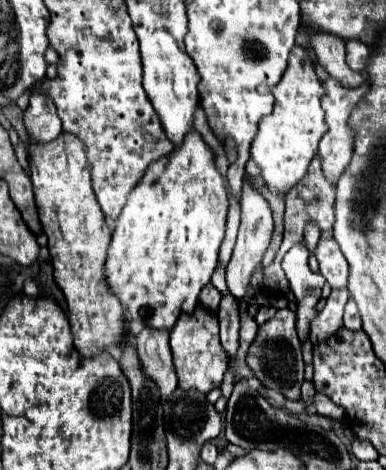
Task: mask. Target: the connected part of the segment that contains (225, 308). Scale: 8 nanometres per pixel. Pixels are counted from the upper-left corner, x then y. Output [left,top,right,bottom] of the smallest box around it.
[218,296,240,360]

